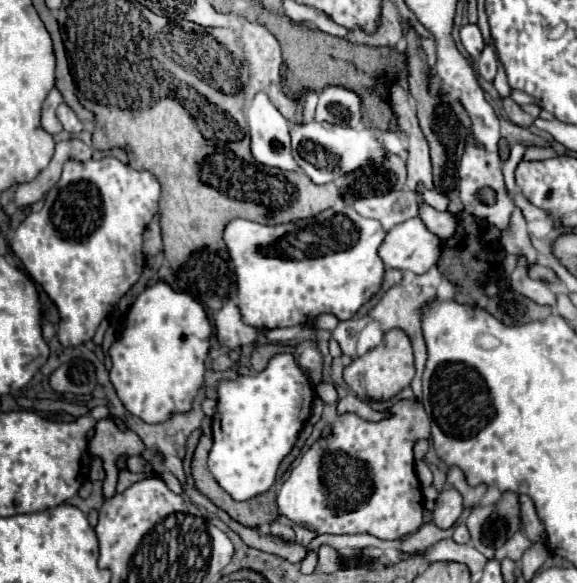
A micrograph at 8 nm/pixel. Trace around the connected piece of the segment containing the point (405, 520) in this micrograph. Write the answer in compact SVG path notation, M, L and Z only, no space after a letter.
M398 400L386 414L380 422L370 422L356 414L342 414L334 422L330 436L318 438L280 486L276 496L278 512L316 534L372 534L380 540L398 540L414 534L422 526L424 512L414 468L414 444L430 438L430 420L418 400Z

